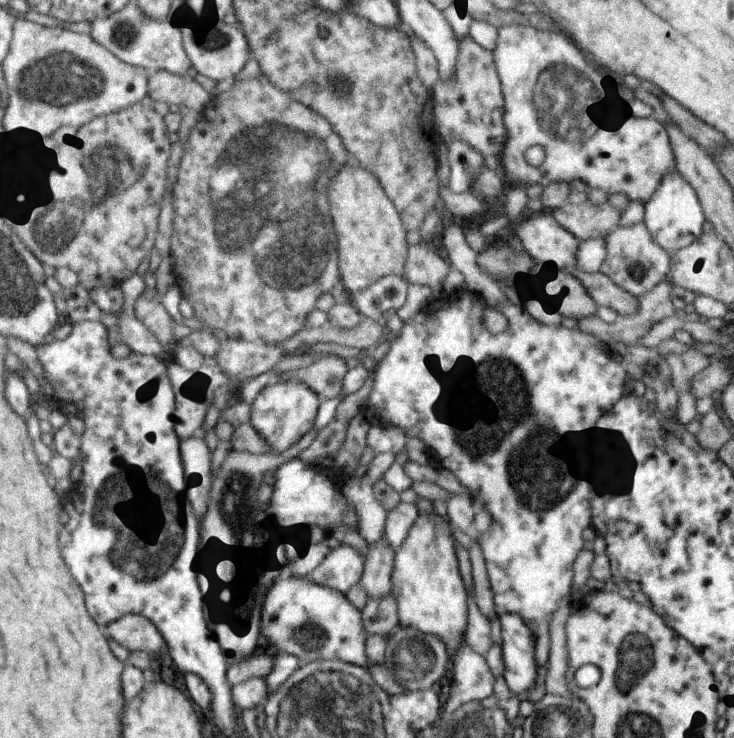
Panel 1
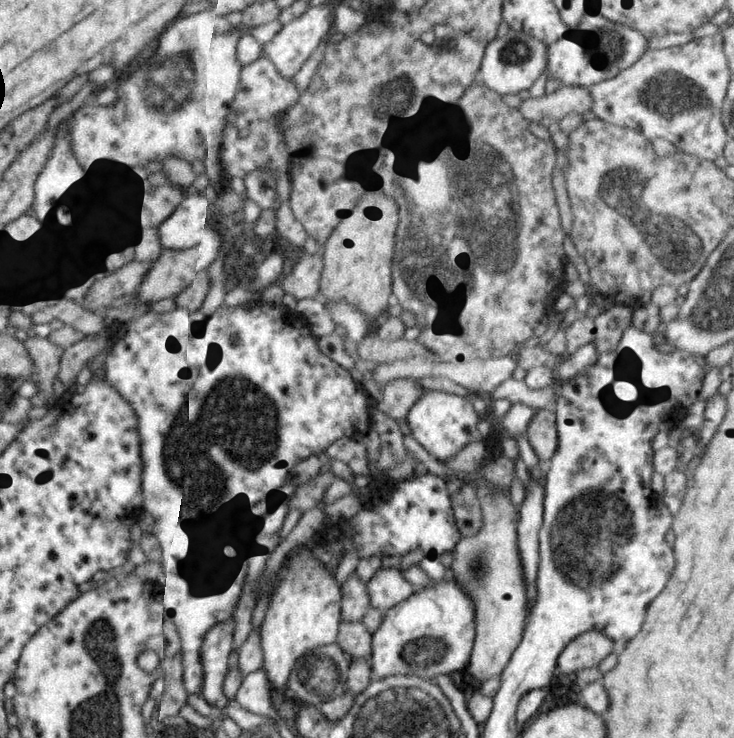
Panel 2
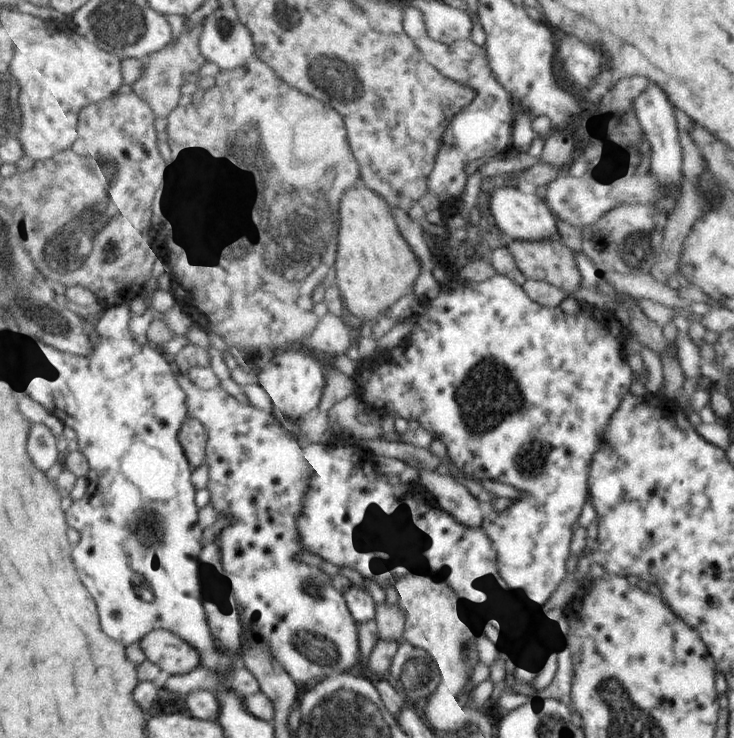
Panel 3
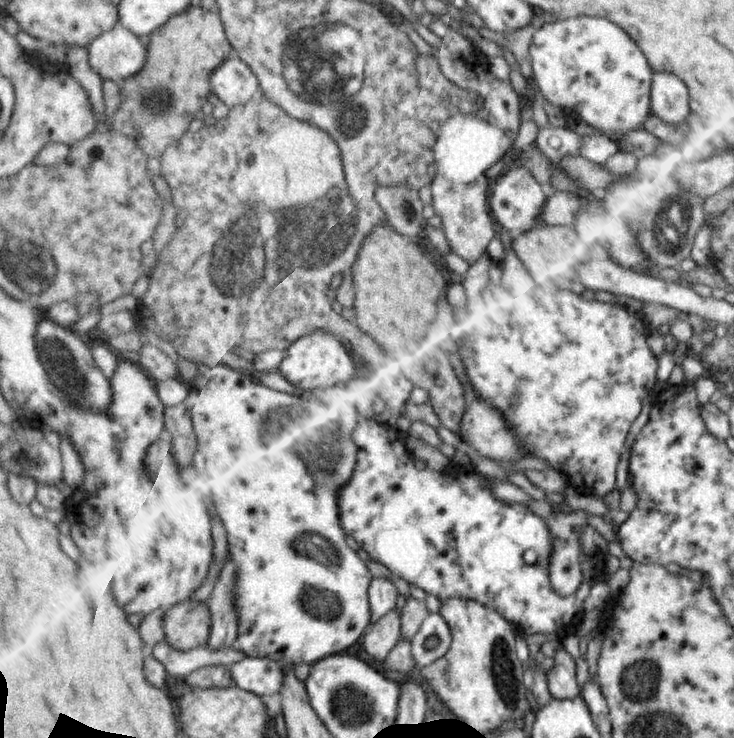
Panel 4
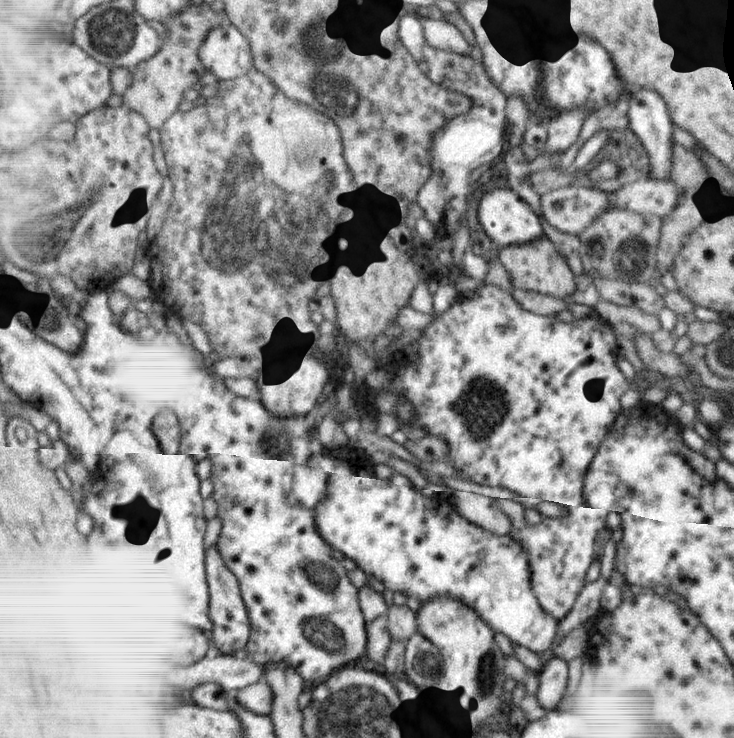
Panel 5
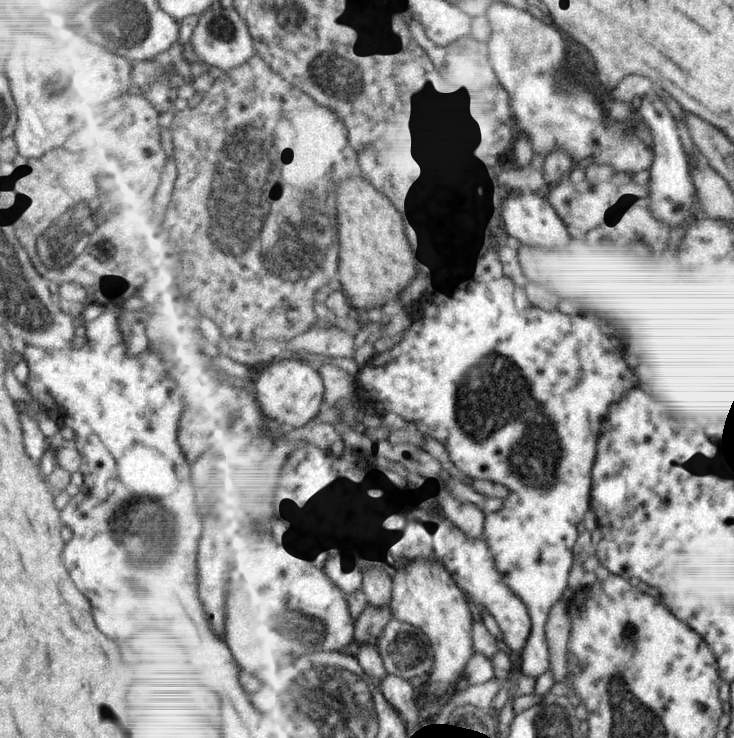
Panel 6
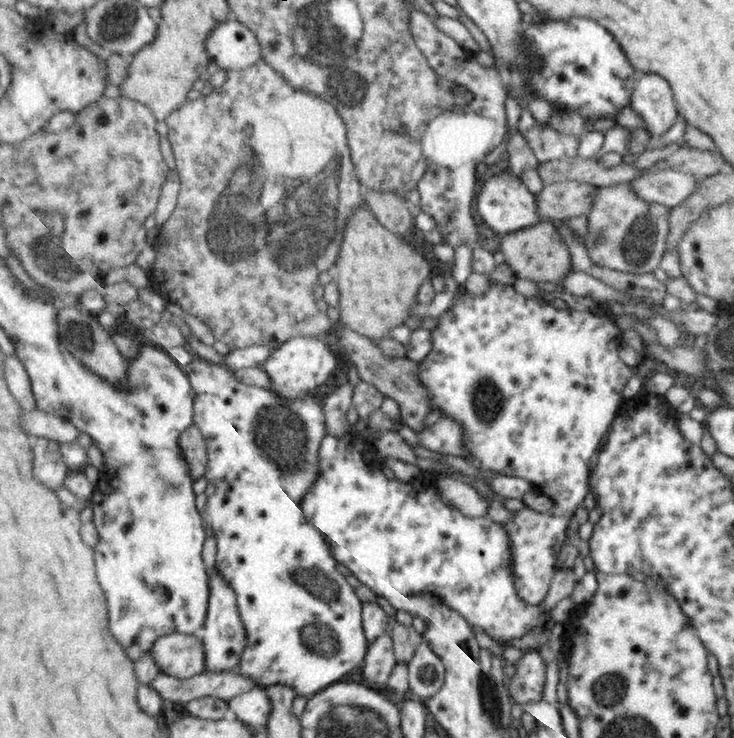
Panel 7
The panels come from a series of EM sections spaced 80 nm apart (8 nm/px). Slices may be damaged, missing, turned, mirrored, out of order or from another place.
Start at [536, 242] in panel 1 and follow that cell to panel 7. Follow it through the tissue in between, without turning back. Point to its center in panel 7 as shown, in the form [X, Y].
[506, 204]

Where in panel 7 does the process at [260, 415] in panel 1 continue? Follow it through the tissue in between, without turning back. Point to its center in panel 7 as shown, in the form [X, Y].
[301, 367]

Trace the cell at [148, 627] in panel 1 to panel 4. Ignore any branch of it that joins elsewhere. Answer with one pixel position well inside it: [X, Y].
[188, 626]

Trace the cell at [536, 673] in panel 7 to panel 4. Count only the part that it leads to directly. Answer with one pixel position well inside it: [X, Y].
[562, 680]

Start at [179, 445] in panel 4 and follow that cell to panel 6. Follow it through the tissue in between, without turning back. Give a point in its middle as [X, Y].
[197, 431]

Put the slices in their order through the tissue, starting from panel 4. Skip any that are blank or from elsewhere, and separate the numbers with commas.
4, 7, 5, 3, 6, 2, 1

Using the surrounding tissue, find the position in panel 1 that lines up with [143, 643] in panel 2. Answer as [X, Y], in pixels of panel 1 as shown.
[592, 658]

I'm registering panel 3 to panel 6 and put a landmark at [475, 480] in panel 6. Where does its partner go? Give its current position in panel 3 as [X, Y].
[470, 480]

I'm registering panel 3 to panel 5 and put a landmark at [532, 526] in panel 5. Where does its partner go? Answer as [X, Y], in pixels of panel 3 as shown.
[509, 514]

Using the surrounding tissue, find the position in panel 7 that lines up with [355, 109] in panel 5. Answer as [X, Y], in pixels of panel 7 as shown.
[358, 99]

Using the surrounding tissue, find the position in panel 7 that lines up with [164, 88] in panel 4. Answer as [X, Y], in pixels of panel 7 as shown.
[168, 57]

